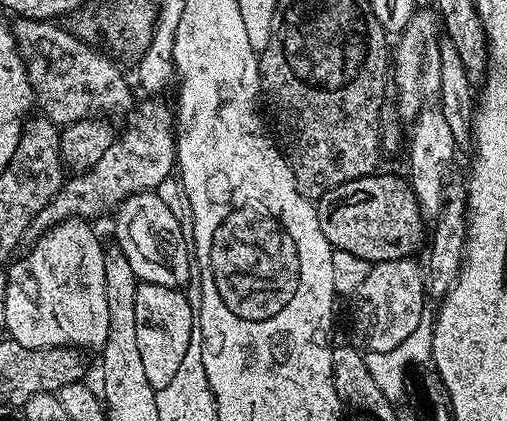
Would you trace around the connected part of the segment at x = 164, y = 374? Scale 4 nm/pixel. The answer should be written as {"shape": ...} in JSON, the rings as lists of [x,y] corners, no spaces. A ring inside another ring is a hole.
{"shape":[[[140,283],[136,286],[134,319],[138,333],[138,352],[142,355],[142,368],[146,371],[146,379],[150,379],[150,387],[154,390],[166,387],[166,383],[170,383],[194,335],[194,305],[182,294],[180,289],[161,285]]]}

